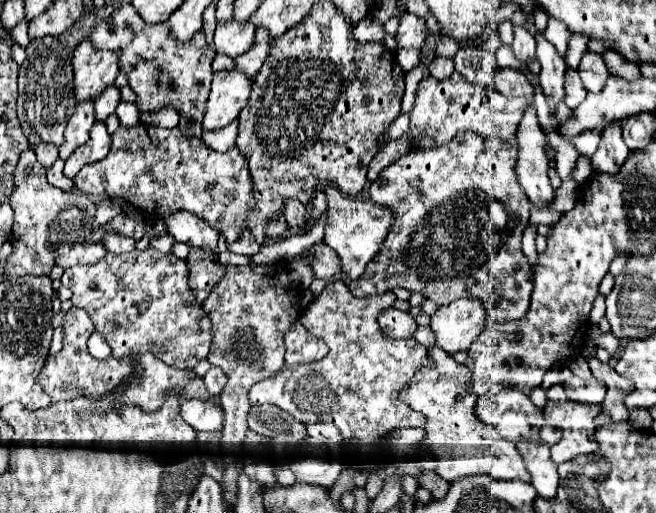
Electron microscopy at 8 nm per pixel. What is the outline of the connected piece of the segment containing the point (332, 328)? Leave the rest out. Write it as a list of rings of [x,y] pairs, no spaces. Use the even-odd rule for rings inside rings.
[[[331,283],[325,287],[321,295],[317,295],[301,313],[301,323],[303,327],[313,333],[315,337],[321,337],[327,347],[329,355],[319,361],[319,363],[307,363],[299,367],[285,365],[275,377],[269,377],[267,381],[259,381],[259,385],[251,387],[249,401],[251,405],[263,405],[263,403],[273,403],[287,411],[291,417],[297,421],[307,423],[333,423],[345,439],[355,439],[359,445],[373,445],[379,437],[387,435],[391,429],[397,427],[423,427],[423,415],[415,413],[403,401],[399,401],[397,393],[401,387],[411,381],[415,375],[415,369],[423,365],[431,365],[427,357],[427,349],[419,345],[415,339],[389,339],[381,333],[377,315],[391,307],[395,303],[393,293],[381,293],[373,297],[363,297],[357,299],[349,293],[345,283]]]

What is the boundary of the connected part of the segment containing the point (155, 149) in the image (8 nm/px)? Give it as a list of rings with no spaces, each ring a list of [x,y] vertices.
[[[139,123],[137,127],[131,127],[131,129],[119,127],[113,135],[113,145],[107,159],[97,161],[95,165],[85,165],[79,171],[79,177],[75,177],[75,187],[91,195],[107,193],[109,197],[121,197],[131,207],[143,211],[145,221],[165,219],[177,211],[189,211],[201,217],[217,233],[221,233],[229,245],[239,237],[241,229],[245,227],[245,217],[249,209],[255,205],[251,197],[251,177],[247,169],[247,159],[237,151],[239,151],[237,147],[231,147],[231,151],[217,153],[209,149],[201,139],[183,137],[177,127],[159,129],[145,123]]]

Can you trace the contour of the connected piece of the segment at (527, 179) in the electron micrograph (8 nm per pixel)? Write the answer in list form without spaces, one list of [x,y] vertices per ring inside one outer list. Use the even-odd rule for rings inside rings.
[[[529,107],[523,115],[523,121],[517,131],[519,143],[519,161],[515,165],[517,179],[521,187],[527,191],[529,201],[535,209],[545,209],[549,203],[555,201],[555,191],[549,183],[549,161],[545,157],[545,143],[547,137],[537,123],[537,113]]]

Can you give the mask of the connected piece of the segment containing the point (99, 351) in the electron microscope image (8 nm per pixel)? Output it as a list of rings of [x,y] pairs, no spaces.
[[[94,331],[91,334],[87,346],[90,354],[98,360],[104,360],[111,356],[111,348],[105,341],[104,337],[97,331]]]

